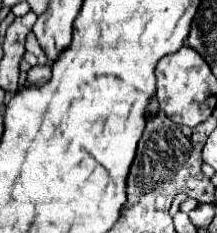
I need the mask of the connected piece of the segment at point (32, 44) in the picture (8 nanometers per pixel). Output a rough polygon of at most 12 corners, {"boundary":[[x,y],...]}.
{"boundary":[[32,32],[26,38],[26,50],[38,58],[38,66],[48,64]]}

